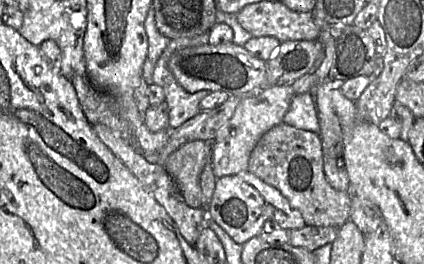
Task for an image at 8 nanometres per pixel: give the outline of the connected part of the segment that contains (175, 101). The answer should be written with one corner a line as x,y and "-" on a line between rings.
209,32
192,38
171,40
155,64
152,82
159,85
165,93
165,102
169,109
168,129
177,129
199,114
201,112
199,108
201,100
211,93
208,90
195,93
184,90
170,71
168,62
174,53
189,47
207,45
208,42

